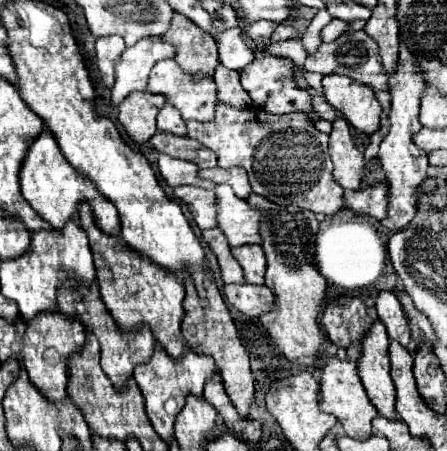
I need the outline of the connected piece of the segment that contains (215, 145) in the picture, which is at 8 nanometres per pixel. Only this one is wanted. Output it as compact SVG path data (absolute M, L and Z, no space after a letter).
M217 103L215 119L211 123L199 123L199 121L187 121L187 135L191 139L197 139L199 143L207 145L219 159L219 167L235 167L241 165L247 169L249 183L253 187L253 193L259 193L265 199L271 199L279 205L295 205L299 209L307 209L321 215L335 215L343 209L343 193L341 187L331 179L333 163L329 159L327 141L329 135L317 131L303 113L291 113L291 115L265 115L259 109L235 109L225 103Z

